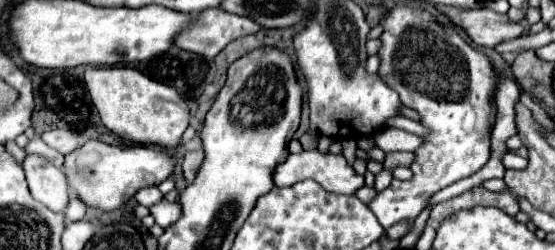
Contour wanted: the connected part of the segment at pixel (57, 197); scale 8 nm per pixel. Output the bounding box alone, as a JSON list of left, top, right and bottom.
[22,155,68,213]

